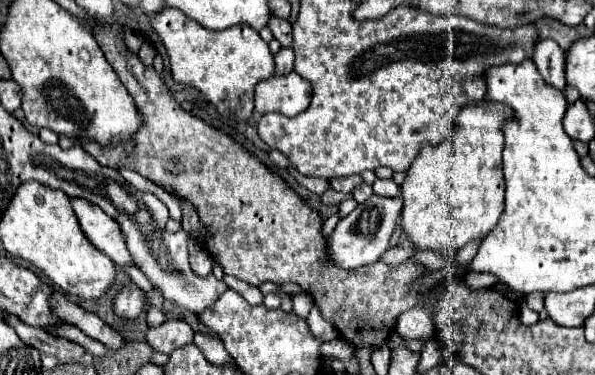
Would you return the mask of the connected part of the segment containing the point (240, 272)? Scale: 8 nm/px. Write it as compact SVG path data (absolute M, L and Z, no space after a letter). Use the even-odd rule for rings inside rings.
M117 23L97 27L93 33L105 51L107 61L113 65L119 79L131 93L135 105L139 107L139 113L143 115L145 125L143 125L141 133L135 135L135 147L129 145L129 147L113 149L113 147L97 147L97 143L89 143L89 145L81 143L81 141L77 141L77 143L89 155L93 155L97 161L101 161L101 165L115 167L115 169L121 169L121 167L133 169L139 175L155 181L159 187L173 189L179 197L193 203L195 209L199 211L201 221L207 227L211 227L211 231L213 231L213 245L207 243L207 249L217 255L217 259L223 265L227 275L233 275L251 285L261 285L265 281L301 285L315 297L315 303L321 309L323 317L329 319L337 327L339 335L343 339L347 339L353 347L359 347L361 343L371 345L371 347L383 345L385 339L389 337L389 331L393 331L393 327L395 327L397 315L419 305L429 295L429 293L415 293L415 295L405 293L407 283L411 283L415 277L425 273L423 267L417 267L413 263L389 267L389 265L377 261L377 263L359 267L357 271L341 271L339 269L339 271L325 271L325 275L321 275L315 265L317 259L321 259L321 255L325 255L325 239L321 237L319 213L313 211L309 205L305 205L299 199L299 195L291 187L287 187L285 181L281 181L263 163L259 163L255 157L251 157L239 143L235 143L225 133L213 129L205 121L183 111L179 107L179 103L173 99L173 95L169 93L169 89L165 87L165 83L161 81L161 77L155 73L155 69L153 67L147 69L139 61L137 55L133 55L125 49Z

